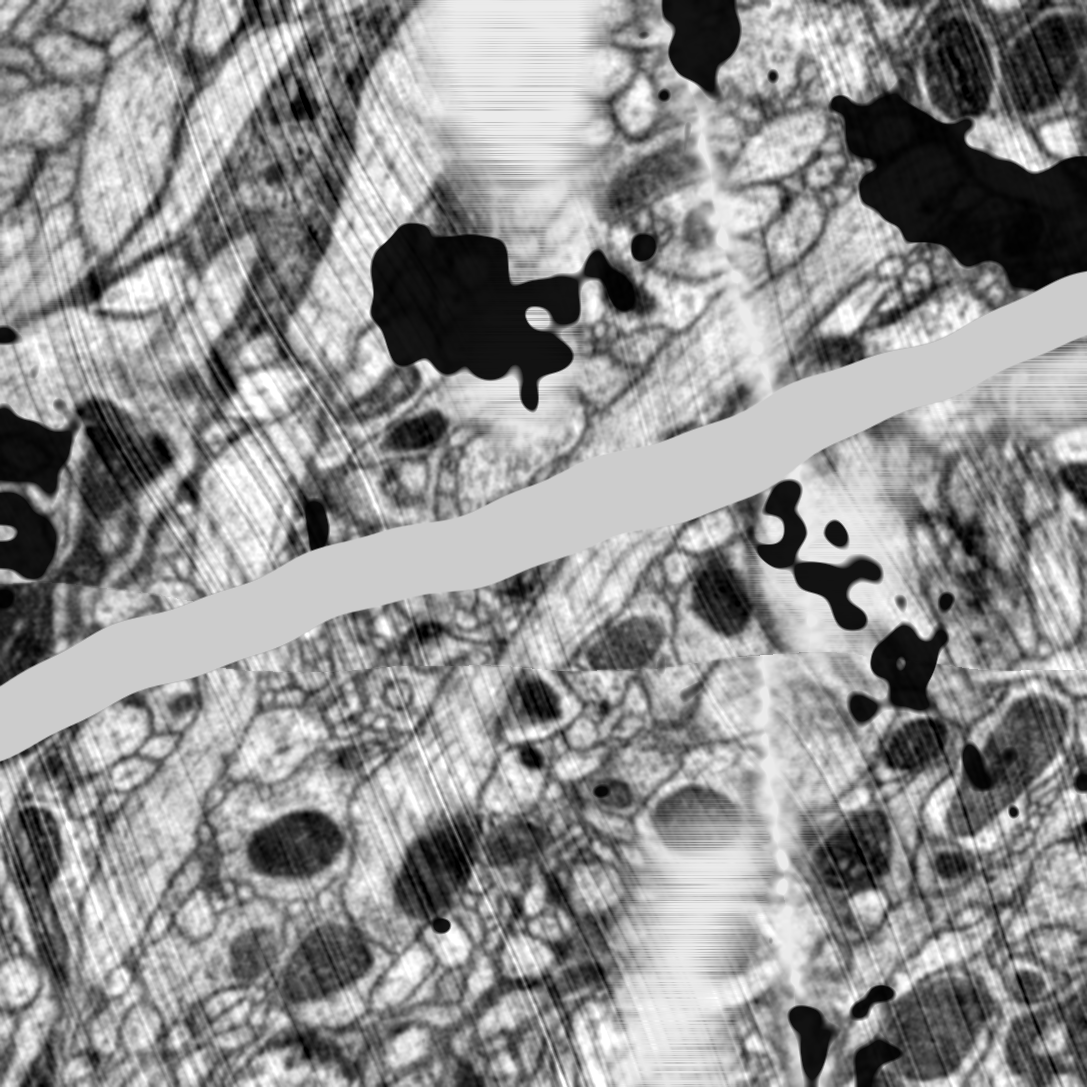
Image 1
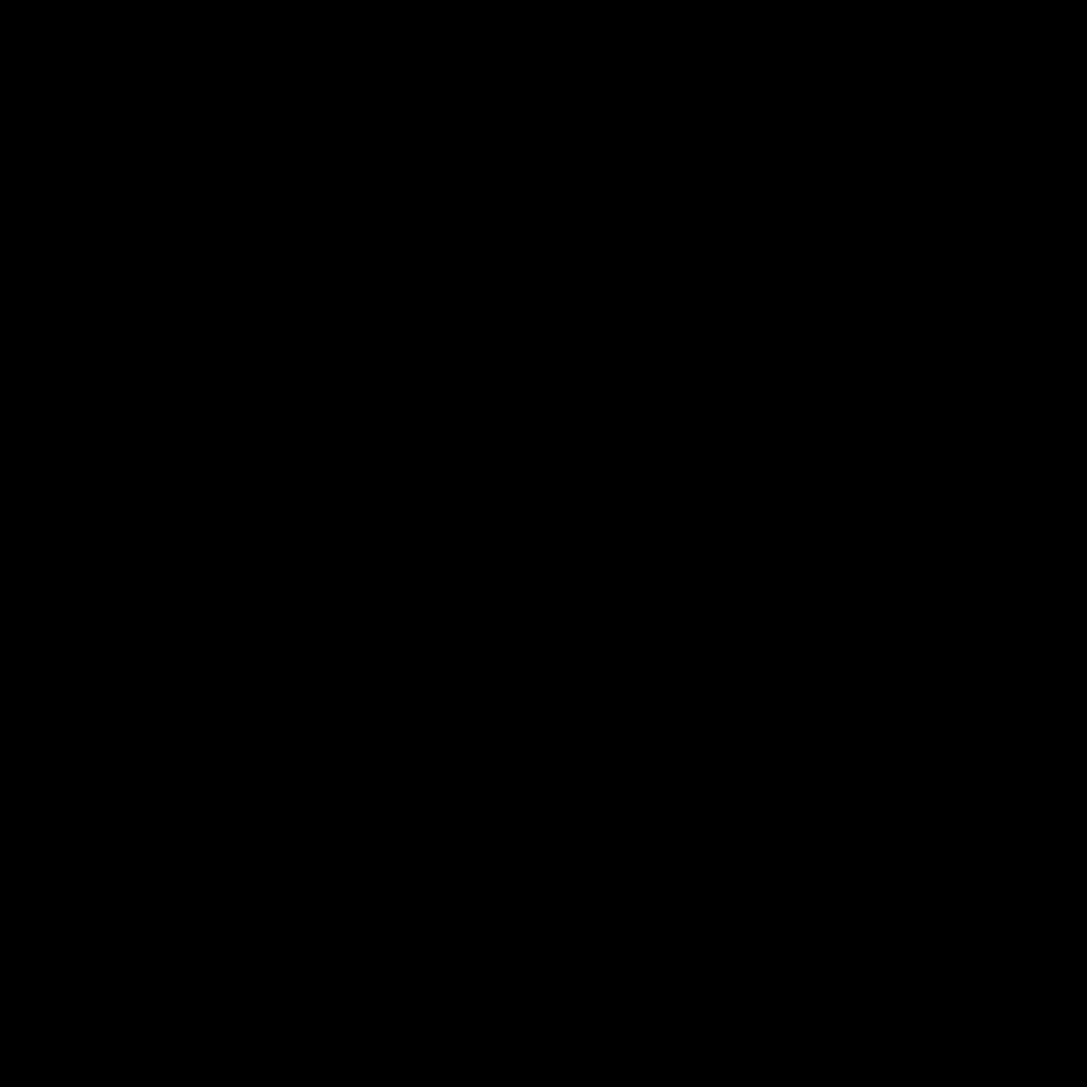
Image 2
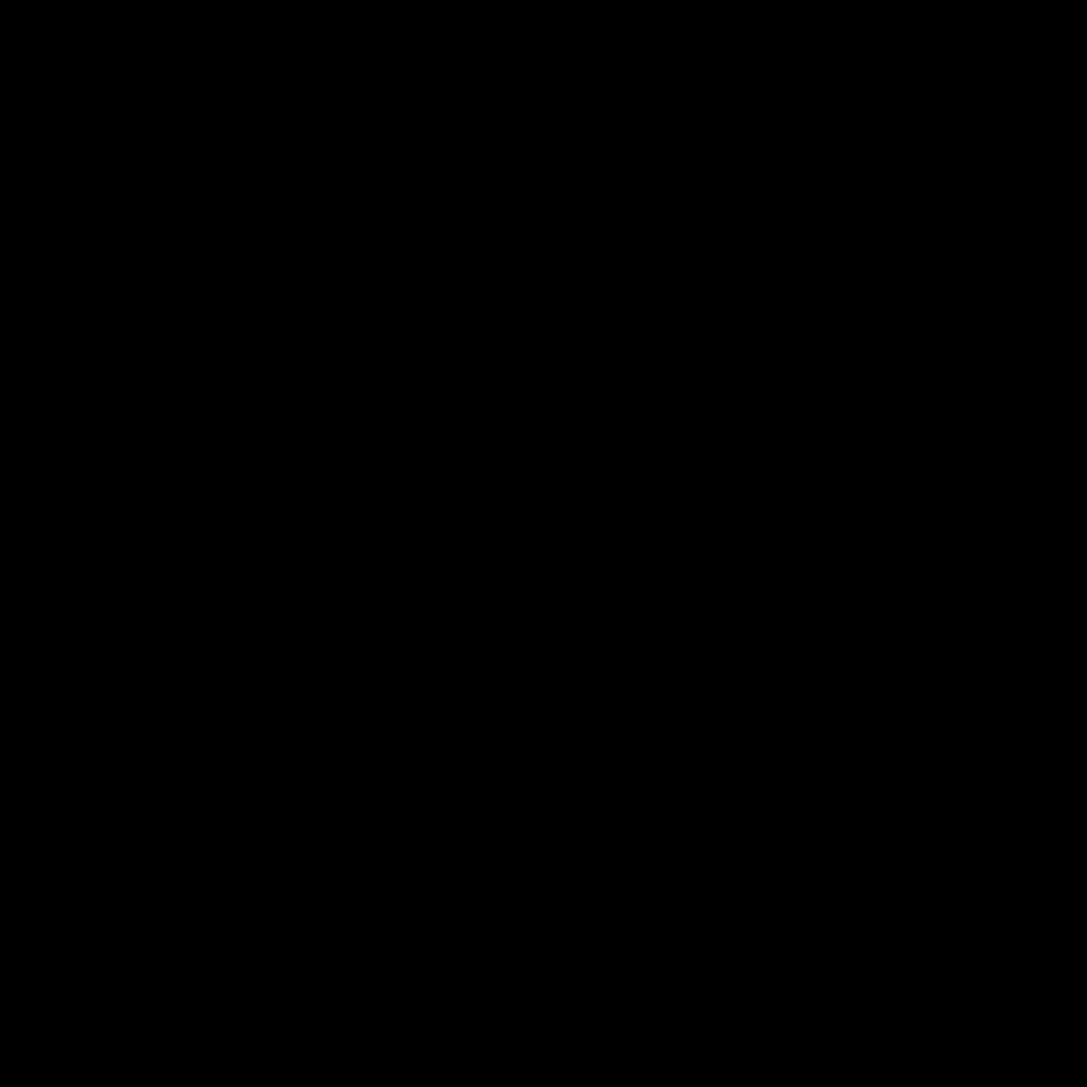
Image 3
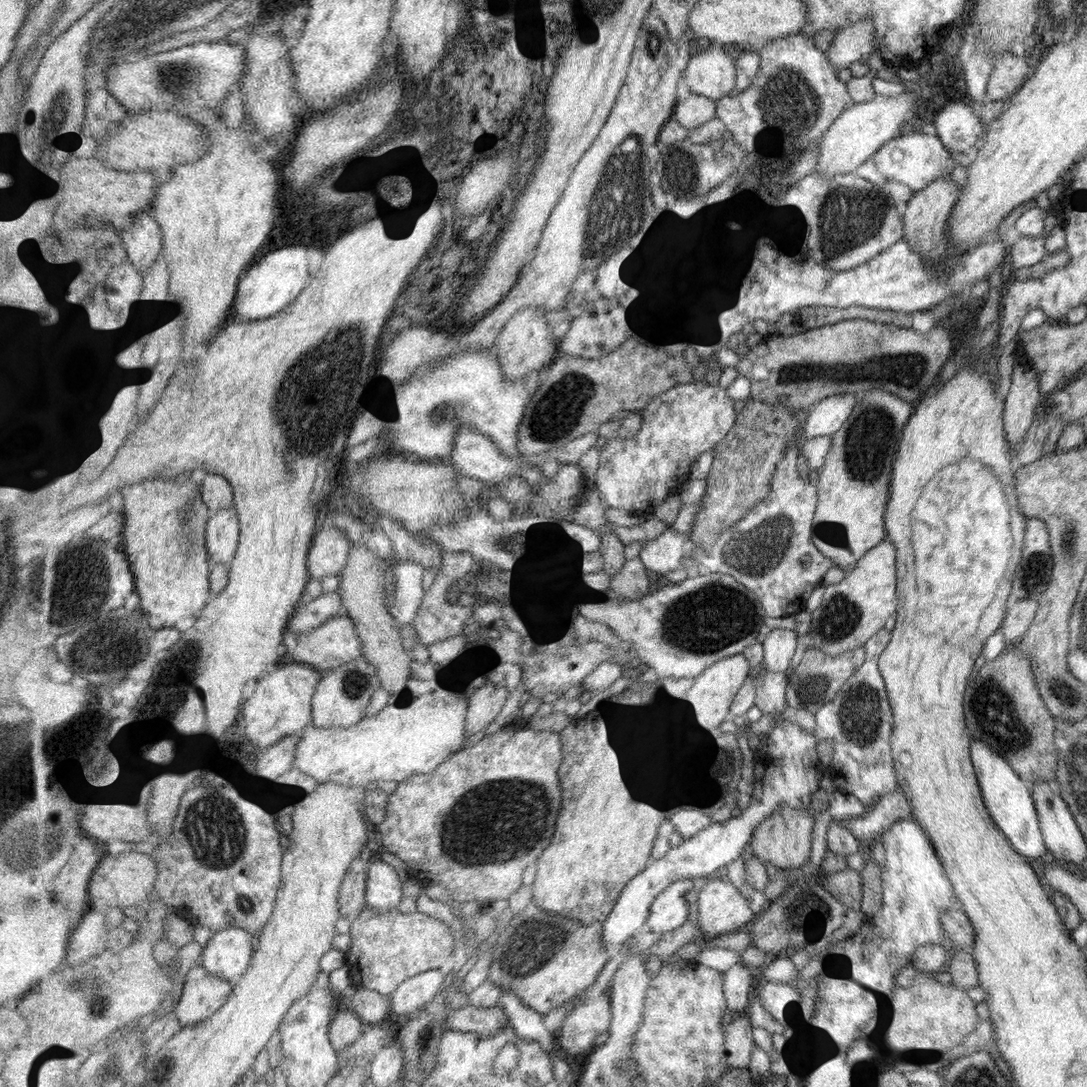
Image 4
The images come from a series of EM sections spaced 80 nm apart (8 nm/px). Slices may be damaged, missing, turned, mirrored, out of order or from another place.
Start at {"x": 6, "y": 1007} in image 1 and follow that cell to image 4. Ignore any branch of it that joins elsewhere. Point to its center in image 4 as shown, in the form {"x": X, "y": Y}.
{"x": 226, "y": 954}

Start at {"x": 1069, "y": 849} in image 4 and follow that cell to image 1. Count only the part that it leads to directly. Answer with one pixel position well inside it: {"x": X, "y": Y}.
{"x": 866, "y": 905}

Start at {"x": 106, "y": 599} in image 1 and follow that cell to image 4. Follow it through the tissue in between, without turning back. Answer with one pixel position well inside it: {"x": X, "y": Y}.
{"x": 337, "y": 643}

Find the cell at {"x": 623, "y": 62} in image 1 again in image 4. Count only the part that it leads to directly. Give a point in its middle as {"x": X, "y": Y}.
{"x": 711, "y": 74}

